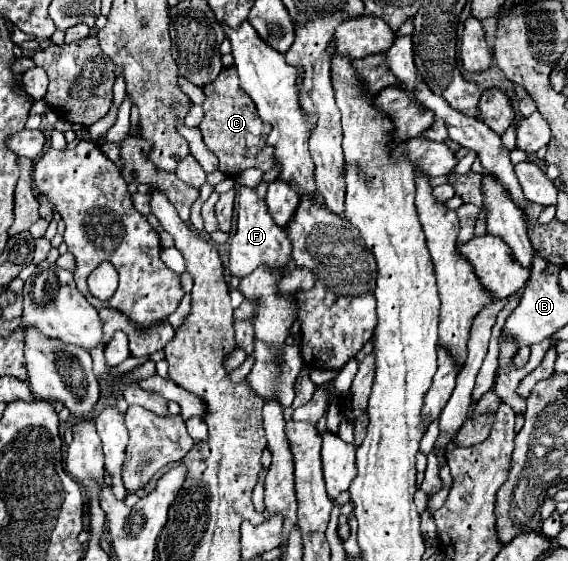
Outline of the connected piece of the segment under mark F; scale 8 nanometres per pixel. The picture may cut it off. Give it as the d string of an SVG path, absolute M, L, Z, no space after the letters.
M242 187L238 189L238 225L236 225L236 235L230 241L230 273L236 277L246 277L250 275L258 265L268 265L268 267L284 267L290 261L292 253L292 243L286 235L284 227L278 227L268 213L266 201L258 197L256 189Z

